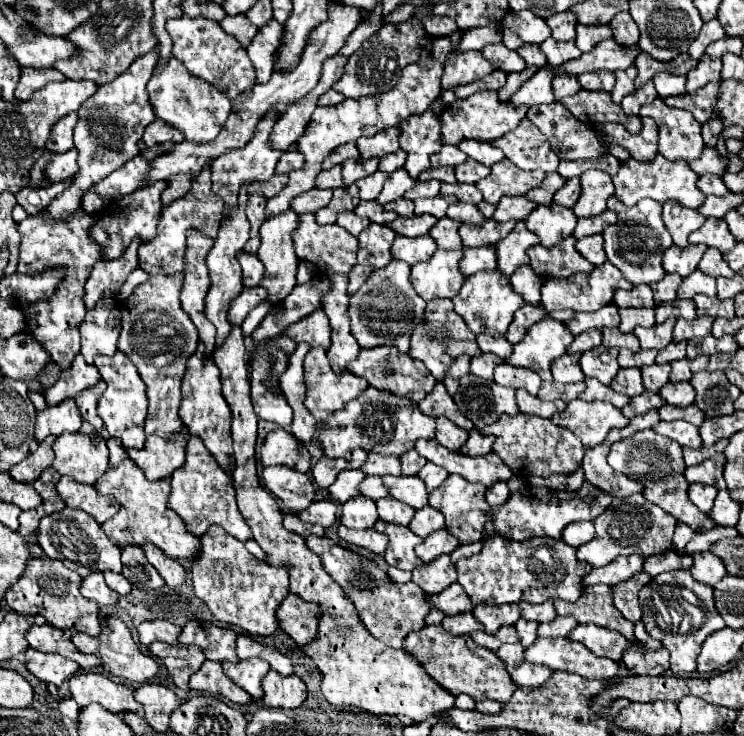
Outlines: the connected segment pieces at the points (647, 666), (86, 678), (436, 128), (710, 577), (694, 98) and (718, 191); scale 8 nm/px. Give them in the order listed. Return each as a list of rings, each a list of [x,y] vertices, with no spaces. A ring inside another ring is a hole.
[[[662,647],[658,649],[658,655],[646,651],[642,653],[640,649],[632,649],[628,651],[628,655],[624,655],[624,665],[626,669],[630,669],[632,673],[636,675],[664,675],[668,669],[670,669],[670,663],[668,663],[668,651]]]
[[[76,673],[68,683],[72,699],[78,703],[80,709],[84,709],[90,703],[100,703],[106,711],[116,715],[126,711],[138,715],[144,713],[140,703],[134,701],[134,693],[128,685],[116,683],[100,673]]]
[[[426,109],[420,115],[412,115],[408,121],[398,125],[400,147],[408,153],[406,171],[418,179],[420,171],[430,169],[430,155],[440,151],[440,115]]]
[[[712,551],[692,553],[692,559],[694,559],[694,565],[692,565],[690,573],[700,583],[714,585],[714,583],[718,583],[726,575],[726,569],[724,569],[722,559],[716,557],[716,555],[712,555]]]
[[[708,83],[692,95],[684,93],[684,95],[676,95],[676,97],[668,97],[664,101],[668,107],[686,109],[696,117],[696,121],[706,123],[714,115],[712,107],[716,107],[716,95],[720,95],[720,83]]]
[[[702,175],[698,179],[698,189],[704,195],[718,195],[718,197],[722,197],[722,195],[728,193],[728,187],[724,185],[722,177],[718,177],[718,175]]]

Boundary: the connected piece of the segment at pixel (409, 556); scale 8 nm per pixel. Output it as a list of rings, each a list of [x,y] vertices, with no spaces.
[[[382,519],[374,525],[380,533],[388,535],[388,547],[386,547],[386,563],[392,567],[398,567],[402,571],[412,571],[418,565],[418,555],[414,553],[414,547],[422,541],[418,535],[414,535],[408,527],[384,523]]]

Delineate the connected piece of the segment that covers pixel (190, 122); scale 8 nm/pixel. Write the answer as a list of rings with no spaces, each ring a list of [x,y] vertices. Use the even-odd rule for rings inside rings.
[[[170,57],[164,67],[158,65],[154,69],[148,81],[148,93],[156,117],[178,127],[184,137],[194,143],[208,143],[216,139],[220,127],[228,119],[230,99],[226,95],[220,95],[220,91],[216,91],[216,87],[212,87],[210,83],[204,83],[204,79],[188,73],[188,69],[176,57]]]

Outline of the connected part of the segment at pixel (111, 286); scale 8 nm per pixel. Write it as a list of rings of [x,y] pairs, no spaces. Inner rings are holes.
[[[130,243],[130,247],[124,251],[120,259],[114,261],[98,261],[86,281],[86,307],[94,307],[100,299],[110,299],[120,293],[120,287],[124,285],[126,277],[138,267],[138,245]]]

